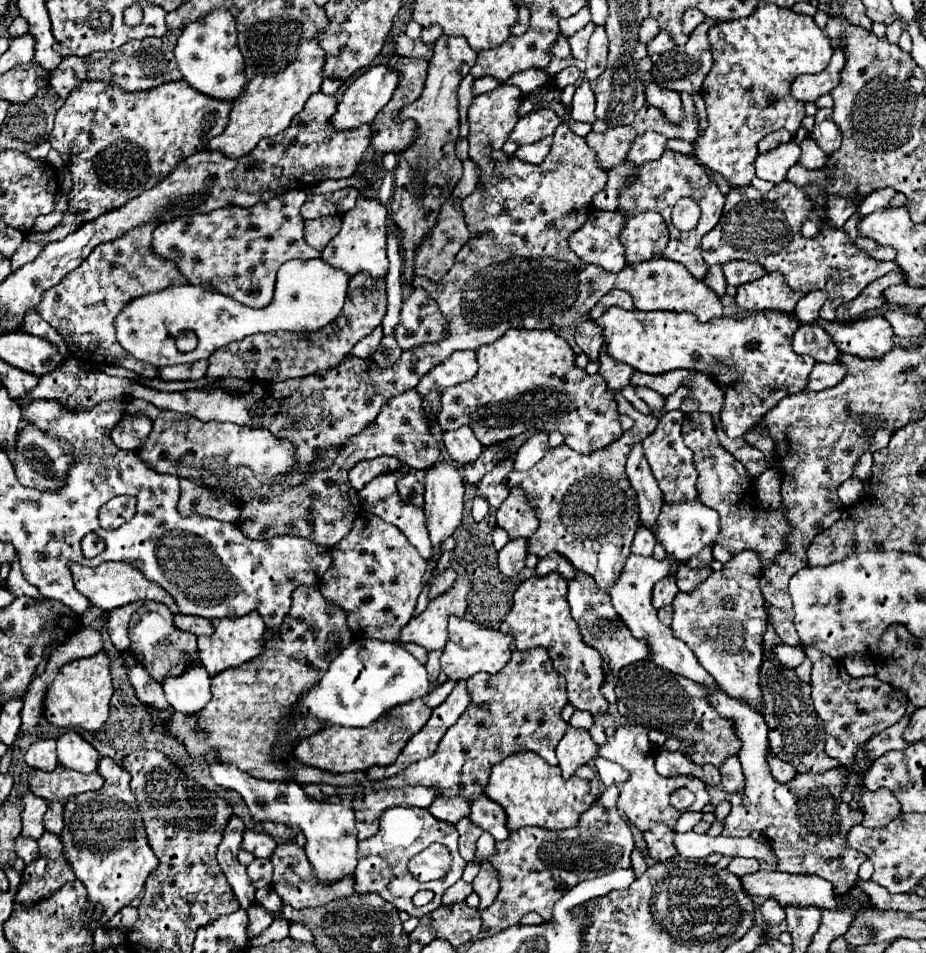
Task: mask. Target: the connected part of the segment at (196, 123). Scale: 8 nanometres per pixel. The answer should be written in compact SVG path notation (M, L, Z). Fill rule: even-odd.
M102 81L80 83L58 109L54 129L48 137L52 149L60 153L72 173L74 185L70 195L70 211L82 211L86 213L86 221L90 221L110 209L122 207L142 191L158 185L162 179L166 179L166 175L170 175L170 171L174 171L174 167L178 167L178 163L182 163L182 159L204 151L206 143L222 133L228 123L230 109L230 101L208 97L190 87L186 81L170 81L140 93L118 91L118 87Z

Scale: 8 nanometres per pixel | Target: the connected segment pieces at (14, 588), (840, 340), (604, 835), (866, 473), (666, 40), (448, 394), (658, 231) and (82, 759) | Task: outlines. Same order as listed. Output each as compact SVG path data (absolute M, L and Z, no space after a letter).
M16 557L14 565L12 565L12 569L10 569L8 579L6 579L6 589L8 589L14 597L28 595L28 597L34 597L34 599L44 599L34 585L30 585L30 583L26 583L26 581L22 579L22 571L20 563L18 563L18 557Z
M866 317L850 325L836 325L834 321L818 319L840 347L842 353L856 355L860 359L880 359L894 349L894 329L884 317Z
M606 787L576 827L562 831L522 827L522 831L512 831L506 841L498 843L498 853L488 861L500 873L500 893L488 909L480 911L482 929L478 937L490 937L510 925L518 925L530 911L540 913L542 919L550 919L552 905L576 883L606 875L618 867L630 867L634 839L630 825L616 809L616 801L618 789Z
M862 453L862 455L860 455L860 459L858 459L858 463L856 463L858 467L854 467L856 471L854 471L854 475L852 475L852 477L866 481L866 479L870 477L872 463L874 463L874 459L872 459L872 453Z
M660 29L660 33L646 45L646 49L648 49L648 57L660 55L660 53L670 51L670 49L674 49L674 47L676 47L676 45L674 45L672 35L670 35L668 31L664 31L664 29Z
M510 329L498 341L482 345L476 351L476 357L480 365L478 373L470 381L450 387L442 393L438 413L438 423L442 429L458 429L462 425L468 425L482 445L512 439L528 429L540 429L548 433L560 431L566 445L578 453L606 447L622 435L614 395L606 391L606 383L602 383L600 375L588 375L586 371L576 367L574 351L554 331Z
M654 211L624 215L620 243L624 245L626 263L642 263L642 261L660 259L668 241L670 241L670 233L662 215Z
M68 731L56 739L58 745L58 761L62 767L80 771L80 773L92 773L98 765L98 751L84 741L76 731Z

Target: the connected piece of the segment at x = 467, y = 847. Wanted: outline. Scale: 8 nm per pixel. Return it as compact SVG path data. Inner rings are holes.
M468 817L460 819L456 823L456 829L458 829L459 836L459 853L466 859L466 861L472 861L474 859L474 849L476 849L476 841L482 835L482 829L478 825L474 825Z

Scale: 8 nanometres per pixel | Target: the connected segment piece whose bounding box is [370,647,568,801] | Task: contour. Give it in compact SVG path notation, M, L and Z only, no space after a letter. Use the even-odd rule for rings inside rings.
M540 647L538 649L526 649L526 651L514 651L512 659L506 663L506 667L502 667L502 671L498 671L494 675L488 675L488 673L472 675L470 679L466 679L466 687L468 687L472 701L466 707L466 711L460 715L460 719L440 739L436 753L428 759L414 763L412 773L408 773L408 769L406 769L398 777L384 779L384 781L378 781L378 783L370 783L370 787L380 789L380 787L404 787L404 785L420 783L420 785L438 787L440 795L460 793L460 795L466 795L468 801L474 801L478 795L484 793L484 785L488 783L488 777L490 777L490 767L494 763L506 759L512 753L534 751L546 763L558 765L554 749L556 749L558 741L562 739L562 735L568 727L568 723L560 717L564 705L568 703L568 697L566 697L566 681L562 679L562 675L558 675L552 669L552 663L550 663L550 657L546 655L546 651L542 651Z

